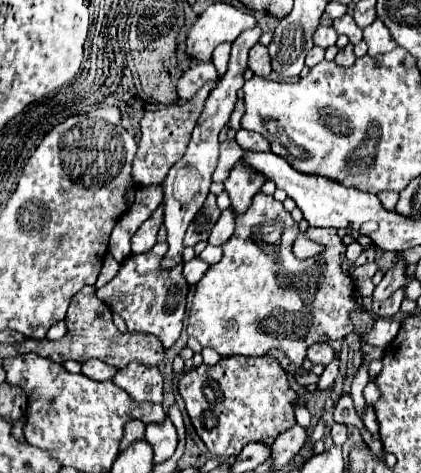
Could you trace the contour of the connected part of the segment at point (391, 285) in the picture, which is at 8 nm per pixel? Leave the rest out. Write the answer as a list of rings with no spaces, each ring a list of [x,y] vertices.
[[[398,261],[394,269],[390,269],[384,279],[380,281],[380,285],[376,287],[374,295],[372,295],[372,301],[386,301],[396,289],[400,289],[404,285],[404,263]]]

